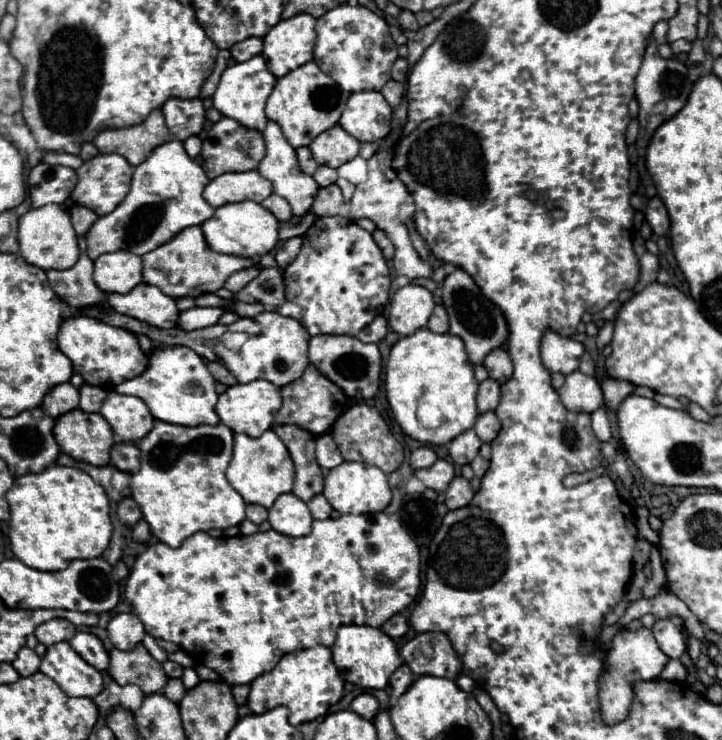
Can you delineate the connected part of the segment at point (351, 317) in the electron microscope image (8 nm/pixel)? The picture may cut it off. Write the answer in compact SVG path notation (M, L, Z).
M343 216L319 218L305 234L303 248L285 268L287 300L303 308L303 324L317 324L323 334L357 334L389 300L389 266L373 236Z

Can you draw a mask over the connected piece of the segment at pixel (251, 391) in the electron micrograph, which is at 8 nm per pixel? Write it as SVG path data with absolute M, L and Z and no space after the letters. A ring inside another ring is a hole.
M253 380L249 384L229 386L219 396L215 412L221 418L221 422L227 428L231 428L233 432L243 432L243 434L249 434L249 436L257 438L265 430L271 428L273 418L275 418L275 414L277 414L279 408L281 408L281 390L277 386L273 386L271 382L267 382L267 380Z

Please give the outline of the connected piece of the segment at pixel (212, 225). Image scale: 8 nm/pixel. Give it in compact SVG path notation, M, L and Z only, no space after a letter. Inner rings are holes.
M243 200L237 204L225 204L215 210L213 218L201 224L205 240L209 242L211 250L221 254L237 254L247 258L257 258L271 252L279 240L279 220L261 204Z

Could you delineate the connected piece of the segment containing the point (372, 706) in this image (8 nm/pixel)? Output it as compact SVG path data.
M363 692L363 694L355 696L355 700L351 702L351 710L357 712L359 716L363 716L365 720L373 720L377 710L379 710L379 702L377 702L377 698L373 694Z

